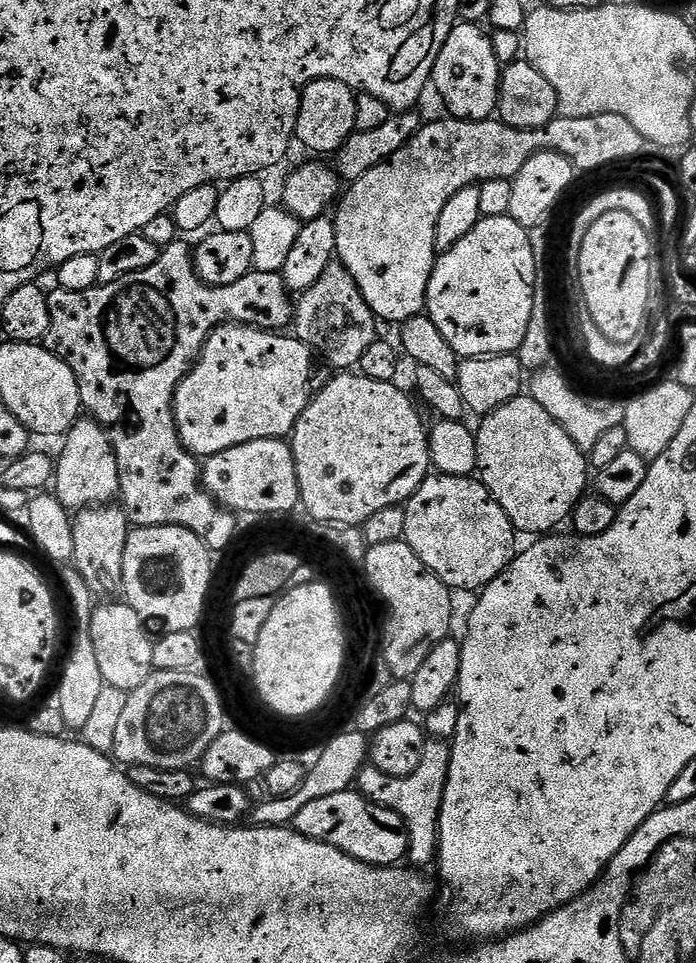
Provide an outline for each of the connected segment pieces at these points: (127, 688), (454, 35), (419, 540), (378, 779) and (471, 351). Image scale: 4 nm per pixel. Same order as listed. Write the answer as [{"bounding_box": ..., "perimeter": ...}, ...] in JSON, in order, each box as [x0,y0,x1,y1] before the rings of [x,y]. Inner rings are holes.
[{"bounding_box":[92,602,154,693],"perimeter":[[[104,602],[92,609],[92,638],[94,651],[98,656],[99,669],[105,685],[130,693],[154,671],[153,637],[148,637],[149,629],[144,619],[127,602]]]},{"bounding_box":[431,23,502,120],"perimeter":[[[457,23],[446,38],[432,71],[431,83],[444,99],[451,115],[458,120],[486,120],[497,111],[500,102],[502,66],[494,54],[491,35],[476,24]]]},{"bounding_box":[403,474,518,593],"perimeter":[[[430,474],[418,486],[418,490],[403,505],[406,514],[406,530],[404,531],[403,541],[422,558],[424,565],[432,571],[435,576],[442,578],[442,582],[450,589],[464,592],[479,593],[480,589],[485,588],[510,562],[518,555],[516,539],[518,533],[513,528],[510,518],[494,502],[494,498],[486,490],[486,486],[481,484],[479,479],[472,476],[442,476]]]},{"bounding_box":[359,739,451,866],"perimeter":[[[429,739],[422,750],[422,762],[418,762],[418,770],[414,770],[414,774],[406,774],[406,778],[394,778],[371,766],[365,766],[359,774],[359,792],[378,806],[394,810],[394,814],[402,818],[404,828],[408,831],[407,859],[413,860],[411,863],[416,866],[435,865],[438,860],[442,798],[450,778],[451,753],[449,741]]]},{"bounding_box":[424,216,536,356],"perimeter":[[[486,216],[478,226],[458,242],[449,252],[439,253],[428,283],[424,299],[426,314],[438,326],[446,342],[450,342],[457,356],[507,356],[519,353],[522,338],[530,327],[530,314],[534,314],[534,286],[536,285],[534,250],[530,250],[528,229],[513,216]]]}]

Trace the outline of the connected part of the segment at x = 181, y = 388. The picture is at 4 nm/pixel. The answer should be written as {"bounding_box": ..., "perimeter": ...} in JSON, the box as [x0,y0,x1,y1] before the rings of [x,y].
{"bounding_box":[172,324,318,458],"perimeter":[[[223,324],[221,328],[215,328],[208,335],[208,341],[204,343],[204,348],[200,351],[200,359],[188,371],[186,378],[178,386],[176,397],[172,403],[172,409],[176,415],[176,429],[180,435],[180,441],[184,443],[184,447],[193,456],[207,458],[219,452],[230,450],[234,446],[242,446],[246,442],[254,442],[255,440],[278,440],[291,437],[298,418],[302,418],[302,410],[306,410],[306,406],[312,401],[312,397],[318,391],[318,384],[312,381],[312,359],[314,359],[312,349],[305,346],[301,340],[297,340],[295,335],[292,334],[281,334],[279,331],[269,330],[267,328],[251,328],[248,324]]]}

